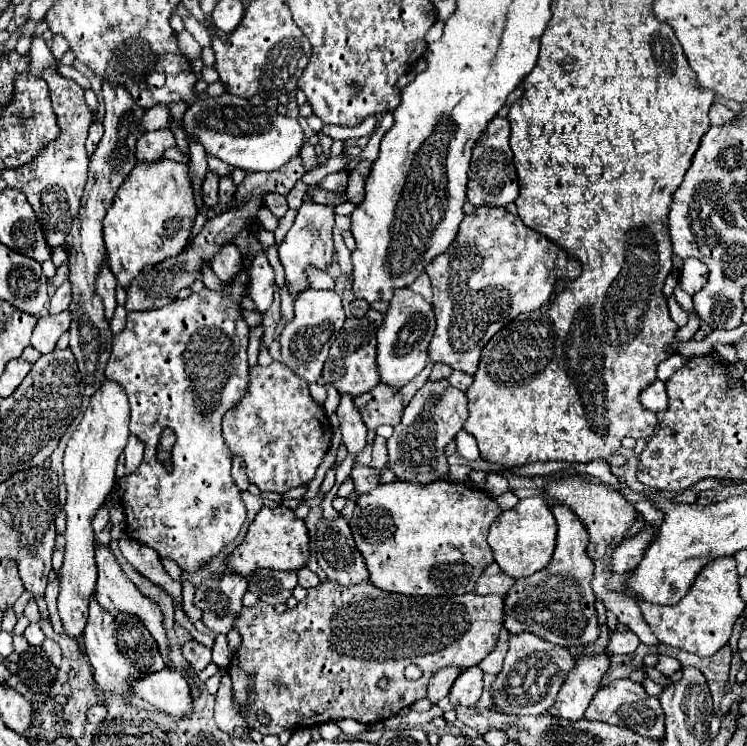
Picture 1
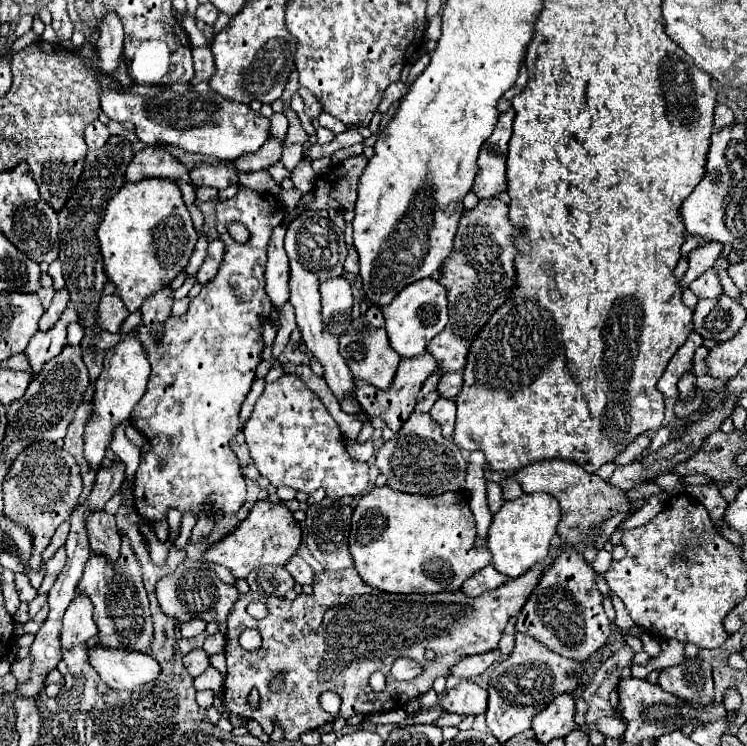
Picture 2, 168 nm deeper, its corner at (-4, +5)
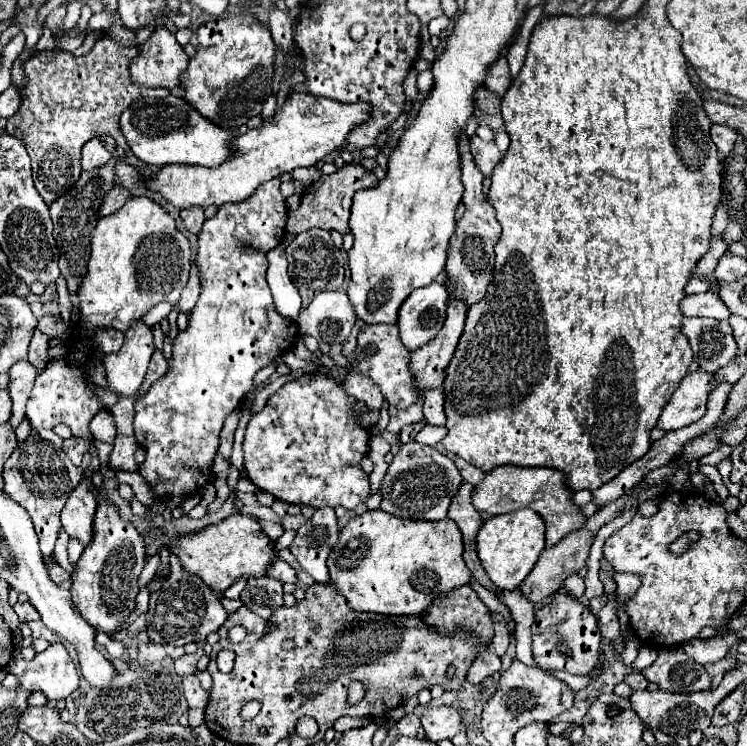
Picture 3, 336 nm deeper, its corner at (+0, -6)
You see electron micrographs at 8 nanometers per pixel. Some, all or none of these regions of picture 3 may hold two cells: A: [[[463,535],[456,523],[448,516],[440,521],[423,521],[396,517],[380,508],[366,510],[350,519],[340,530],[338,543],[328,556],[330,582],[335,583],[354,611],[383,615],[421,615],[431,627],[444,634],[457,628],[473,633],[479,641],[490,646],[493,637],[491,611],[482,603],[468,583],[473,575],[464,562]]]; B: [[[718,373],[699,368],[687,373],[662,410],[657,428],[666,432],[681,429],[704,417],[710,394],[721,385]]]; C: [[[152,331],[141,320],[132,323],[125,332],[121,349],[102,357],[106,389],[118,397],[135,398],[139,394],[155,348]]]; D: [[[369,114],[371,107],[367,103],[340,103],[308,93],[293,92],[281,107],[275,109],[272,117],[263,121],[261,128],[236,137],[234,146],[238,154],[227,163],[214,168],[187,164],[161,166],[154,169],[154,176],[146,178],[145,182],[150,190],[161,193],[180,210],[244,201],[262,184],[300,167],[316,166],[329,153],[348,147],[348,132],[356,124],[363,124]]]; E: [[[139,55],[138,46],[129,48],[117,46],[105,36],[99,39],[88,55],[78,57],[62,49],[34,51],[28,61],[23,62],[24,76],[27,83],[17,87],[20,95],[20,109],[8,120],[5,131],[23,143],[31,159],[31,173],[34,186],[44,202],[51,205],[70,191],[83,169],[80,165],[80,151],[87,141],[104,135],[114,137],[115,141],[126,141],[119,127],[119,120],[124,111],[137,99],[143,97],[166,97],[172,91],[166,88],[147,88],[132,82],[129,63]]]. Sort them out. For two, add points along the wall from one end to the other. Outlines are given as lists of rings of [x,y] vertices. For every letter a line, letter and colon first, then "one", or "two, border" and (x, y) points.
A: two, border (467, 585), (463, 584), (449, 590), (420, 614)
B: one
C: one
D: one
E: one

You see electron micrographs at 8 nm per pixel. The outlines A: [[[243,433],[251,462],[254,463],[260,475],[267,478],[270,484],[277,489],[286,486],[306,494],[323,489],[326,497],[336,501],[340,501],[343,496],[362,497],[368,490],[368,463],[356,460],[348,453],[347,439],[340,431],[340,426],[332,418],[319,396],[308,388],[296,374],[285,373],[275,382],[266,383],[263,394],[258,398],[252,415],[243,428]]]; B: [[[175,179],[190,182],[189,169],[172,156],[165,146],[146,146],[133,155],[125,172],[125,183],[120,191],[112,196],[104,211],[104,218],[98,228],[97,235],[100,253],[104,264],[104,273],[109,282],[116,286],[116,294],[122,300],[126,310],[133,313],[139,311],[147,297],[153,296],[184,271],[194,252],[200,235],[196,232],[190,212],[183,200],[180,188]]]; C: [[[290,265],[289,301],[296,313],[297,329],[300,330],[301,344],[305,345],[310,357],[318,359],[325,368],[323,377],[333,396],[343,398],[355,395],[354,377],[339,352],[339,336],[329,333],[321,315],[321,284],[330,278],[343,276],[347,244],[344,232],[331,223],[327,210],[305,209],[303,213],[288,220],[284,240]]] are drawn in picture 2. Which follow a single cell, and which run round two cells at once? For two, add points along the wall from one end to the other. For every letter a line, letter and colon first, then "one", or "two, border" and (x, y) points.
A: one
B: two, border (173, 180), (148, 177), (125, 183)
C: one

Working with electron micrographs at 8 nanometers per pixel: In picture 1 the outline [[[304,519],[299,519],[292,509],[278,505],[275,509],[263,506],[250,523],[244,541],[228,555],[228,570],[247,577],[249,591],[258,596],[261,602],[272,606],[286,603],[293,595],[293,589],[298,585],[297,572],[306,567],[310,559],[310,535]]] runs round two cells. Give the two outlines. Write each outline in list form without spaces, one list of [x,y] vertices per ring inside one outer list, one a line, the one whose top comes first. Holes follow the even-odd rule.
[[[278,505],[275,509],[263,506],[250,523],[244,541],[228,555],[228,570],[247,577],[258,569],[298,572],[310,559],[310,535],[304,519],[299,519],[292,509]]]
[[[258,569],[247,575],[249,591],[258,596],[261,602],[272,606],[286,603],[298,585],[297,572],[277,569]]]

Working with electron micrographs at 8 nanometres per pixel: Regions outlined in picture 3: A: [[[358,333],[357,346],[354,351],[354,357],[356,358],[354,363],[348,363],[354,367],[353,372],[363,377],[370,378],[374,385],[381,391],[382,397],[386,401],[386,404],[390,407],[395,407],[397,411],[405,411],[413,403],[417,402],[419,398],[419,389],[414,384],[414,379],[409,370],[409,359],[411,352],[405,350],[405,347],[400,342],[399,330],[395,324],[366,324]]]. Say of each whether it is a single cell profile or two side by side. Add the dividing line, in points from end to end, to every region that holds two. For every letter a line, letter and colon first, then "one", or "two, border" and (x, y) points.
A: one

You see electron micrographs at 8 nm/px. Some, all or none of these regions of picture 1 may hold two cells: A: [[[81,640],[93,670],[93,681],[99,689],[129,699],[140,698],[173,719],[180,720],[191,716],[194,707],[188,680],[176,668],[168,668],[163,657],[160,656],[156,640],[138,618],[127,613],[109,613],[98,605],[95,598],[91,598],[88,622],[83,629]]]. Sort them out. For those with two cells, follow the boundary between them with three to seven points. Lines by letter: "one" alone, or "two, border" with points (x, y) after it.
A: two, border (167, 666), (155, 672), (136, 677), (129, 684), (133, 696)

